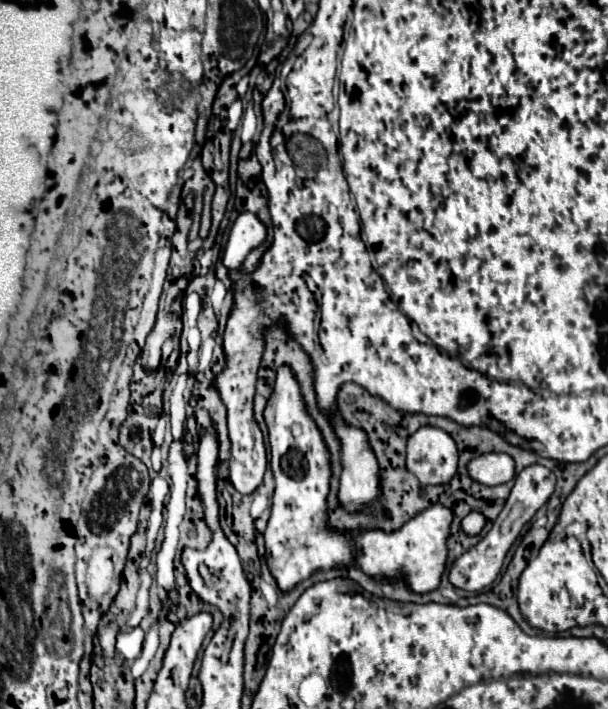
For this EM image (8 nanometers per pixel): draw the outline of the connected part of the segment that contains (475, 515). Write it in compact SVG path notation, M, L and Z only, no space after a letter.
M476 510L470 512L470 514L466 514L466 516L462 518L462 522L460 522L460 530L462 530L466 536L478 536L484 526L486 526L486 518L484 518L484 514L480 514L480 512L476 512Z

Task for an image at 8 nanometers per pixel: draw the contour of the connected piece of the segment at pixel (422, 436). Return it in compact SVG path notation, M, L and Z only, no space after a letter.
M434 426L416 430L408 438L406 468L423 486L449 483L458 468L458 450L450 434Z

